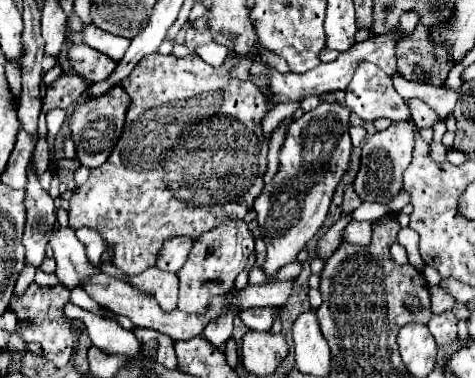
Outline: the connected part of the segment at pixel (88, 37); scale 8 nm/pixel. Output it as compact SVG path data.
M87 25L83 29L83 35L85 35L85 43L101 53L105 53L107 57L111 57L113 61L119 61L127 47L129 47L129 39L121 39L117 35L111 35L107 31L101 31L99 27L95 25Z

